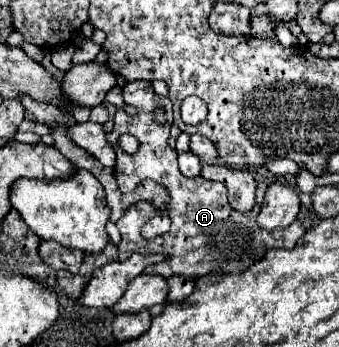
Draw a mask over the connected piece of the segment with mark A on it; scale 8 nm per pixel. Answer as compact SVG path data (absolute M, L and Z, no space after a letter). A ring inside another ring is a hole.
M127 82L123 86L123 98L127 106L133 106L137 110L135 116L129 116L125 112L125 108L119 108L115 114L115 128L111 134L107 134L107 140L113 144L115 152L117 152L117 164L115 164L115 178L119 184L121 192L133 192L135 186L141 180L153 180L159 182L167 192L169 192L169 202L167 202L167 210L169 210L169 218L171 218L171 228L167 234L155 238L155 240L145 240L141 238L141 228L145 226L145 222L149 222L155 214L159 214L159 210L151 204L151 202L137 202L133 204L129 210L125 210L123 218L117 222L121 234L123 234L123 242L121 242L121 258L119 260L127 260L127 256L131 256L131 252L141 252L143 254L165 254L167 260L155 266L149 266L145 272L149 274L159 274L159 276L185 276L185 278L193 278L199 280L201 276L209 276L213 270L221 268L225 272L233 272L233 270L245 270L249 266L255 264L255 260L261 260L261 256L269 250L269 248L293 248L297 244L297 240L311 228L311 210L301 206L300 215L303 215L303 224L298 217L289 227L287 232L283 234L275 234L275 232L267 232L261 230L255 222L257 214L259 214L259 206L263 202L267 184L265 182L257 182L257 196L255 196L255 206L251 212L237 212L229 206L227 202L227 188L221 182L213 182L213 180L205 180L201 176L197 178L185 178L179 168L177 168L177 154L175 150L169 148L167 140L169 140L169 128L173 124L173 112L171 112L171 102L167 98L161 98L153 92L149 82ZM163 108L167 114L167 122L159 124L155 120L155 110ZM121 134L131 134L139 140L139 150L135 154L125 154L119 148L119 136ZM133 226L139 228L139 240L143 240L143 244L139 242L139 246L135 244L135 234L131 232Z

